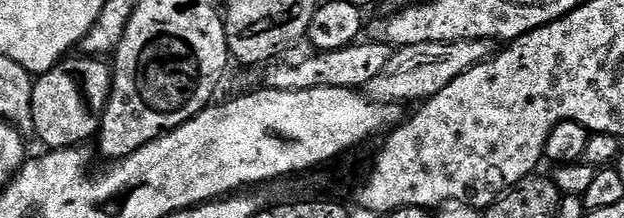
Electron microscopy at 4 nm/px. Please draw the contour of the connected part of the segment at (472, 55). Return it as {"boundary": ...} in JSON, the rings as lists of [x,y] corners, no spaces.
{"boundary":[[[461,39],[455,43],[425,43],[397,48],[382,72],[366,84],[365,94],[374,102],[387,105],[410,103],[413,99],[425,101],[440,93],[440,89],[460,77],[460,73],[489,59],[492,54],[490,47],[492,43],[488,39]]]}

